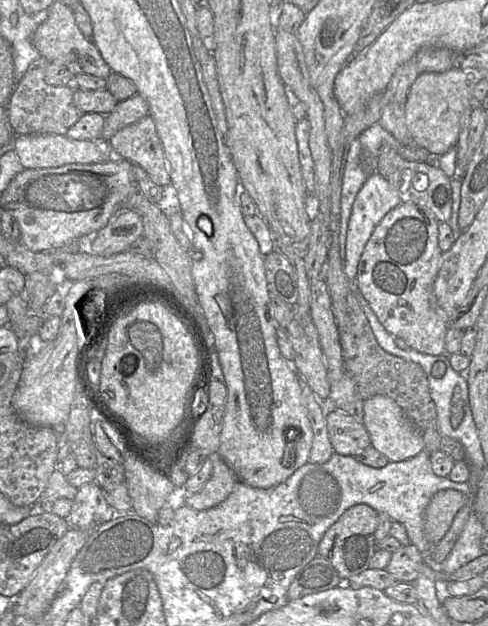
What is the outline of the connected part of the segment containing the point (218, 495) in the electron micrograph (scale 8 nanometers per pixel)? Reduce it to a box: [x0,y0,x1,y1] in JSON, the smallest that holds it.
[185,452,240,510]

